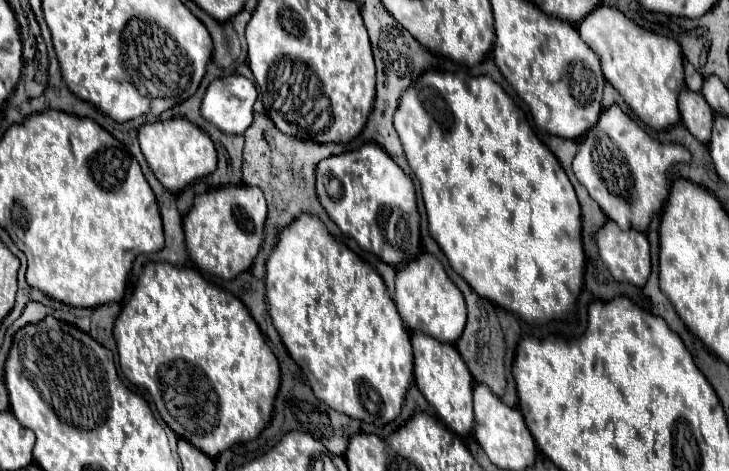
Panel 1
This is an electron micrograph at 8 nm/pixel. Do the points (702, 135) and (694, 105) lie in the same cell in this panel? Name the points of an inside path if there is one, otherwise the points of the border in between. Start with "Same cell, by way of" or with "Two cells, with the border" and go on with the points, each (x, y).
Same cell, by way of (699, 120)

